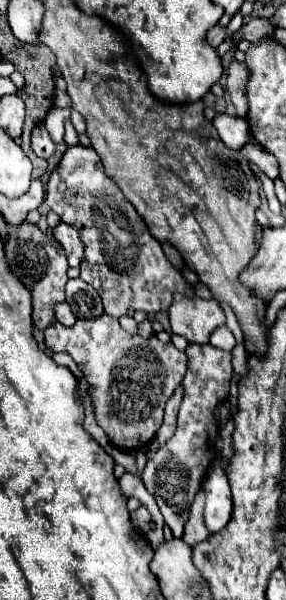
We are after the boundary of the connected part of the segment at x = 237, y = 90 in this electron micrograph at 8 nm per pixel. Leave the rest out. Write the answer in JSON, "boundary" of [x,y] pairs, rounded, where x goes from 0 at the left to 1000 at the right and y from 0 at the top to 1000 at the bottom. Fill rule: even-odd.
{"boundary":[[[815,100],[794,113],[794,137],[787,137],[787,150],[808,160],[808,170],[822,177],[829,193],[857,197],[864,193],[864,163],[857,163],[857,133],[864,133],[864,117],[857,107],[836,107],[829,100]]]}

